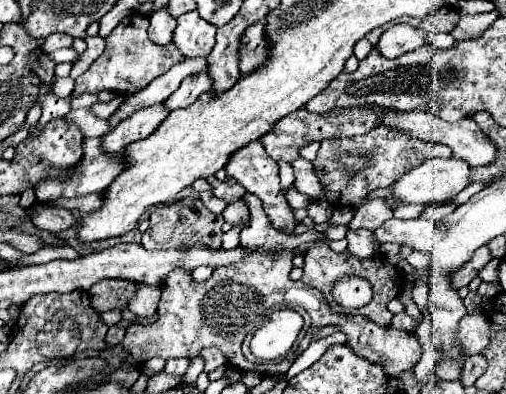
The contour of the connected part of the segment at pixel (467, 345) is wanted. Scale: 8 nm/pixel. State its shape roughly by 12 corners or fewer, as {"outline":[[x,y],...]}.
{"outline":[[482,312],[460,320],[456,336],[466,356],[490,342],[490,320]]}

